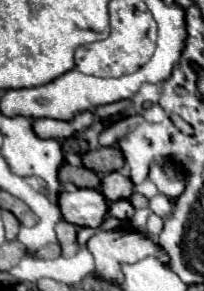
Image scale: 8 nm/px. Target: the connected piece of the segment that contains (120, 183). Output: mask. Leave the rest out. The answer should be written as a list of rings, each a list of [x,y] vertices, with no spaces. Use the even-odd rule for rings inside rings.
[[[114,171],[102,179],[102,193],[108,201],[120,201],[130,199],[134,193],[134,183],[128,175]]]

